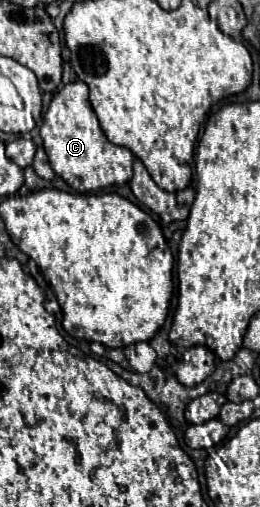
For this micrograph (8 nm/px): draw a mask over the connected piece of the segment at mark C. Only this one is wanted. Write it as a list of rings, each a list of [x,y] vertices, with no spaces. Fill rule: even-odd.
[[[83,81],[65,85],[53,97],[43,117],[41,137],[53,171],[79,193],[99,191],[111,185],[123,185],[133,175],[133,153],[127,147],[113,145],[105,137],[89,105],[89,89]]]

